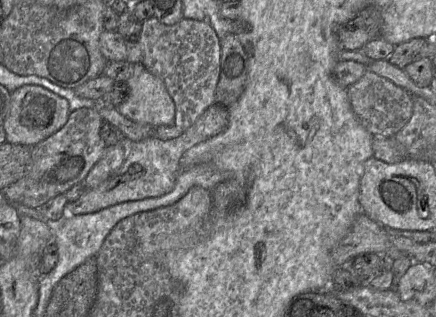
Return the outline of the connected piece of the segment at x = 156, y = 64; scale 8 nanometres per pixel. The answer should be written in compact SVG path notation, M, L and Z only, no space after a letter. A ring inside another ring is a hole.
M156 17L149 18L143 21L142 30L140 34L139 44L141 46L141 50L143 53L142 64L151 74L159 77L163 80L169 95L175 104L175 122L174 126L178 129L181 129L181 134L187 130L203 112L210 106L216 104L215 102L215 91L219 80L220 75L220 56L221 56L221 47L220 47L220 39L216 35L214 29L208 24L197 21L193 19L182 18L178 23L174 25L164 25L162 24Z

